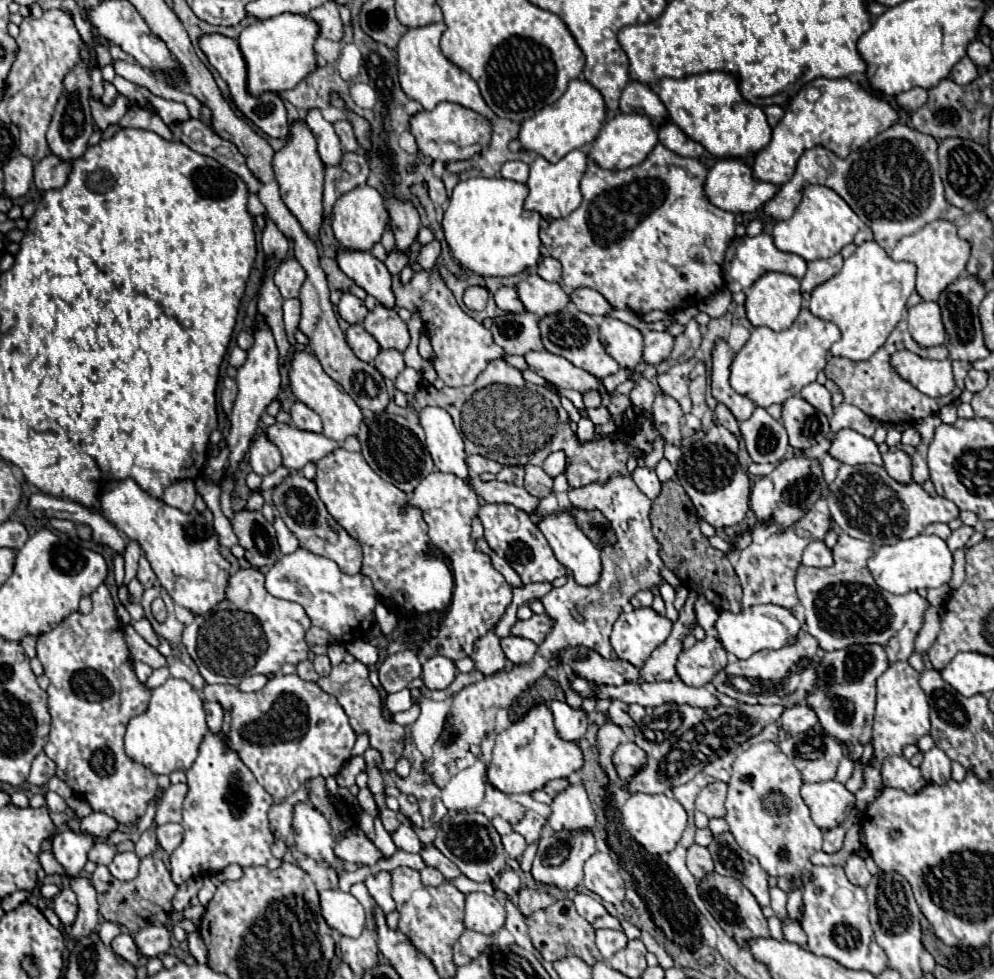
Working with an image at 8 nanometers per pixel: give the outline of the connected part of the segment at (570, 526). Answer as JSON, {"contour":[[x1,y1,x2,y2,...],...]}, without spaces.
{"contour":[[556,511,550,515,542,515,542,519,538,521,538,529,542,531,542,535,546,537,546,541,550,543,556,559,574,575,576,583,580,585,594,585,600,577,600,551,594,547,594,543,578,529,576,519,564,511]]}

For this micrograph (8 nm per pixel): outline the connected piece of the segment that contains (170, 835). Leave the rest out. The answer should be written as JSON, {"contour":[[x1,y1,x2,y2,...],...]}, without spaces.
{"contour":[[166,823,166,825,162,825,162,827,156,827,156,835,158,835,160,847,162,847,166,853,172,853,172,851,180,845,180,841,182,841,182,837,184,837,184,829,182,829,182,825,178,825,178,823]]}

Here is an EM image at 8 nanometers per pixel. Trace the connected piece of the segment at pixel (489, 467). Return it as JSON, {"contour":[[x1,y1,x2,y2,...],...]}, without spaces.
{"contour":[[468,455,466,463,468,463,468,469,472,473,478,473,478,475,482,475,486,471,490,471,490,473,496,475,502,469,502,465,496,465,496,461,488,461,486,457,480,457,480,455]]}

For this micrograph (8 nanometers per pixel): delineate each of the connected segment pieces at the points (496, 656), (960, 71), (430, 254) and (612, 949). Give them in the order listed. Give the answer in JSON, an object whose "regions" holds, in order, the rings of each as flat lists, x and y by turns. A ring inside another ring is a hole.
{"regions":[[[488,631,484,637,480,637,476,641,470,657,472,657,476,669,484,677,492,677,492,675,504,671,504,665,506,665,506,657,500,649,500,639,494,635,494,631]],[[968,57,960,59,960,61,954,65,954,69,952,69,952,79,954,79,958,85,968,85,968,83,974,81,976,77,978,77,976,65,974,65]],[[434,239,434,241,430,241,428,245,422,247,422,251,420,251,418,257,416,257,416,263,418,263,420,267,424,267,424,269,430,269,432,265,436,265,438,255,440,255,440,241]],[[596,929,596,947,600,949,604,961,610,961,612,955,620,949,624,949,626,945,626,935,622,931,614,931,614,929]]]}

